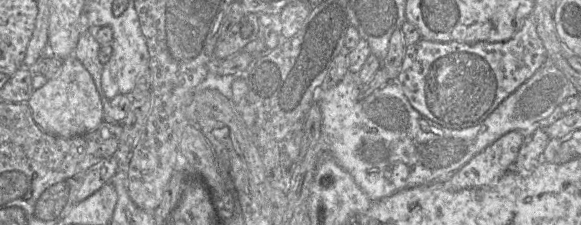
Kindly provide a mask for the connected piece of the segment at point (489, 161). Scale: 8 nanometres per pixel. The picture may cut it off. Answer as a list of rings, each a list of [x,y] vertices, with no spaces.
[[[510,131],[476,154],[449,179],[433,184],[452,191],[493,185],[512,168],[522,142],[523,132]]]

